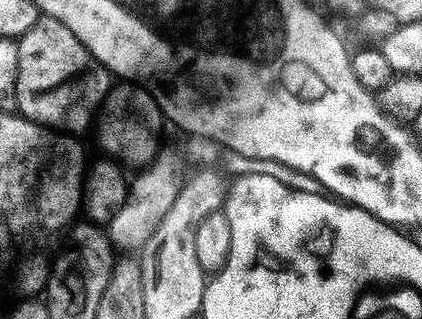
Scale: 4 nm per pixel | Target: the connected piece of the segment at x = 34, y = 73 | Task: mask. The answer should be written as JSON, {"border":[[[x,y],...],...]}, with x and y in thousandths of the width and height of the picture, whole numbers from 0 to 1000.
{"border":[[[95,50],[88,75],[40,129],[43,354],[71,382],[140,414],[201,404],[204,370],[242,335],[249,298],[265,279],[265,235],[216,179],[201,138],[145,63]]]}

